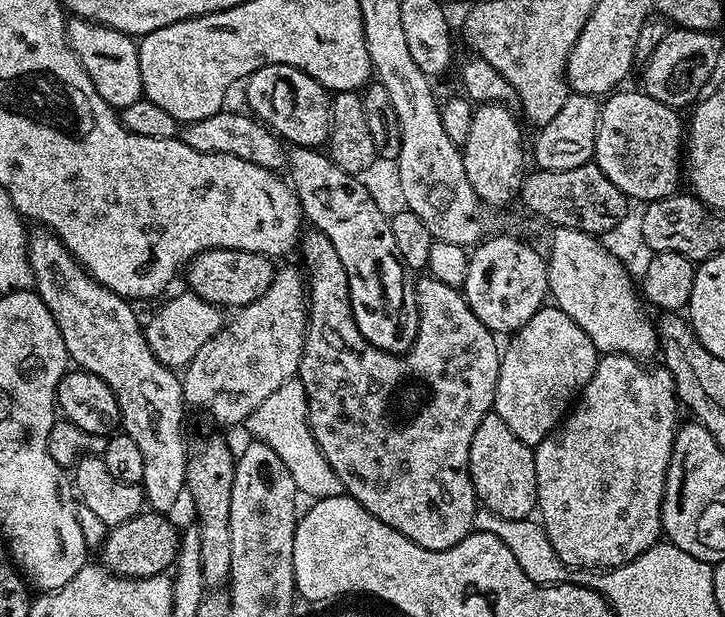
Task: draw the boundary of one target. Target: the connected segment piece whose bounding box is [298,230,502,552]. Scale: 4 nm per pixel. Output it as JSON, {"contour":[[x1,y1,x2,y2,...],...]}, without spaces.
{"contour":[[315,230,308,231,303,233,298,244,298,252,304,255,302,268,306,273,306,299,309,303,308,328,298,378,306,390,308,425,314,434,314,442,318,442,318,450,322,450,326,462,330,462,334,474,338,474,345,493,358,501,370,514,374,514,374,518,386,522,386,526,398,530,398,534,410,538,426,550,435,552,450,550,454,546,458,546,458,542,462,542,462,538,466,538,474,530,474,514,478,510,478,501,470,467,472,443,474,442,474,430,478,430,482,418,486,418,493,411,494,390,498,386,498,370,502,355,501,345,496,345,497,337,478,318,478,314,474,314,474,310,468,308,468,301,464,299,463,291,460,288,446,286,446,282,440,282,438,278,424,274,421,275,424,277,416,280,420,321,418,322,418,338,414,342,414,346,410,346,410,350,403,354,384,352,382,349,374,347,369,340,362,338,362,330,358,330,358,326,354,322,346,269,338,259,338,253,334,250,334,246,330,246,330,242,324,238,324,233]]}

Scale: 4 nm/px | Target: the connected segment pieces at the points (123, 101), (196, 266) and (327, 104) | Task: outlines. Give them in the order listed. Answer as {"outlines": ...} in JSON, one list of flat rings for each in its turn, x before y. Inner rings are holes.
{"outlines":[[[72,18,67,21,66,27,68,29,68,41,74,54,78,54,78,62,82,62,86,74,90,74,90,82,94,82,94,90,98,90,98,94,102,94,102,98,110,107,119,110,142,99,144,94,142,70,138,70,138,44,133,37,113,28,108,28,104,24,95,24,93,20]],[[211,248,199,252,192,263,187,265,187,287,198,298,216,305,221,310,239,310,250,302,262,298,266,289,274,278,276,268,269,257,257,252,246,250,226,250,225,248]],[[267,64,254,70,243,85,244,96,248,99,247,111,257,120,268,125,281,140,297,148,319,149,327,141,332,128,332,101,327,88,323,88,310,74,285,64]]]}

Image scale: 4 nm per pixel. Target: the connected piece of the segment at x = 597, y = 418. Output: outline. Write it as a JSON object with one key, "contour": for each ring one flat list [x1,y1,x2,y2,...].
{"contour":[[609,352,601,355,596,361,596,369,581,390,574,407,557,424,556,428,548,433,541,444,535,445,536,453,536,506,538,519,544,525,546,538,550,538,550,546,554,546,554,554,569,570,611,570,621,568,626,562,638,558,646,550,655,546,662,536,660,523,662,522,662,498,666,486,666,470,670,466,670,454,674,446,674,438,678,427,676,420,676,387,667,368,647,368,647,363,641,362,634,356,623,356,621,352]]}

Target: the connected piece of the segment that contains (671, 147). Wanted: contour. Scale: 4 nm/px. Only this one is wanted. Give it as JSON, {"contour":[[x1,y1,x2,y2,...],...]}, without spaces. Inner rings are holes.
{"contour":[[642,90,624,91,613,91,600,105,594,162,629,201,647,202,677,195,681,191,682,157,686,152,686,124,683,119,680,121,681,113,650,98]]}

